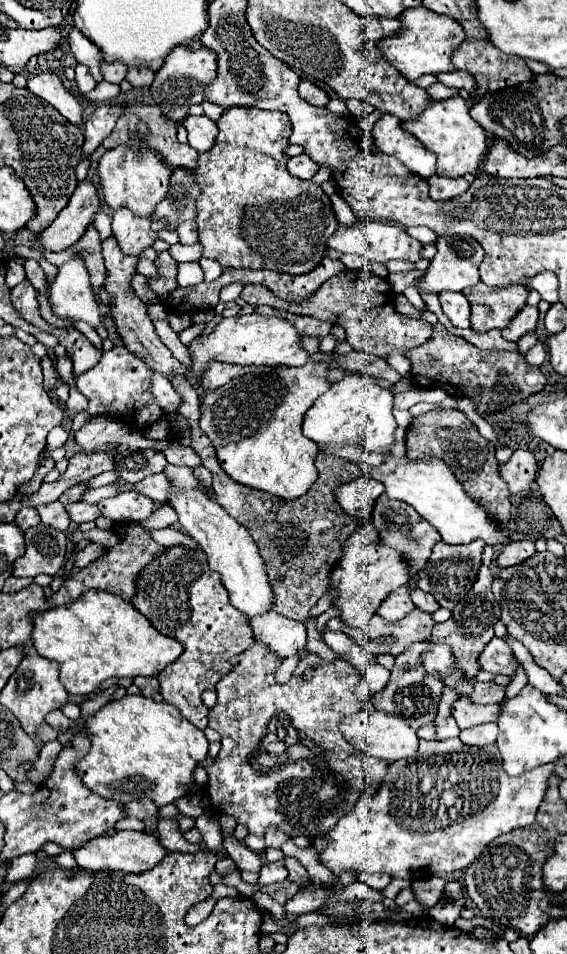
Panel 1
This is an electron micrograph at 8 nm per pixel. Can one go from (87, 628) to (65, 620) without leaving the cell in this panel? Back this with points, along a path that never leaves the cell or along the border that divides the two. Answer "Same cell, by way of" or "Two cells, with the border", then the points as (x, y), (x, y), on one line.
Same cell, by way of (76, 626)

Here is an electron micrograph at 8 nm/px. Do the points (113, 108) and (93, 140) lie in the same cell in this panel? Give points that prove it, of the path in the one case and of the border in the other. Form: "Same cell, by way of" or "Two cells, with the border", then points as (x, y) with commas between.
Same cell, by way of (109, 126)

